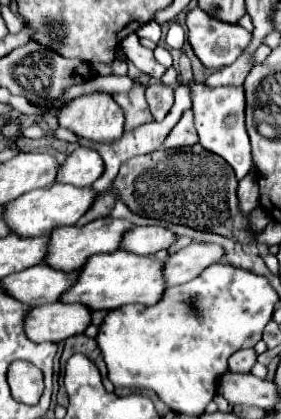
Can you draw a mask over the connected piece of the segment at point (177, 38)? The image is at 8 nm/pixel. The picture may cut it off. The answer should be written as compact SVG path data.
M170 24L168 34L166 34L166 44L174 50L182 50L184 46L184 30L180 24Z

